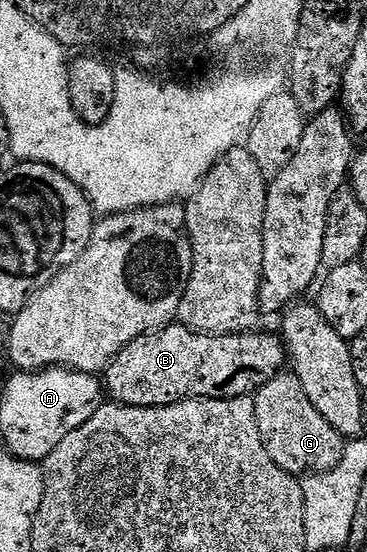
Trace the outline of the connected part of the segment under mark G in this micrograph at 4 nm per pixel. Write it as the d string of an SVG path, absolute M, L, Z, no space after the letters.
M289 370L280 371L273 380L269 380L260 390L255 391L255 419L265 452L269 452L271 462L277 464L287 474L301 476L331 470L340 462L345 445L342 435L313 407L312 401L305 395L301 382Z

